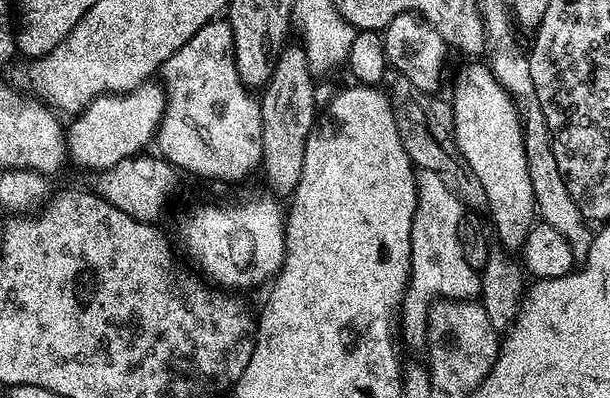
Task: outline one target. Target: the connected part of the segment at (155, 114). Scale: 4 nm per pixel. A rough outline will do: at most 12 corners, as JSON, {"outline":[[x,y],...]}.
{"outline":[[165,90],[101,96],[67,128],[81,168],[104,170],[156,137]]}

